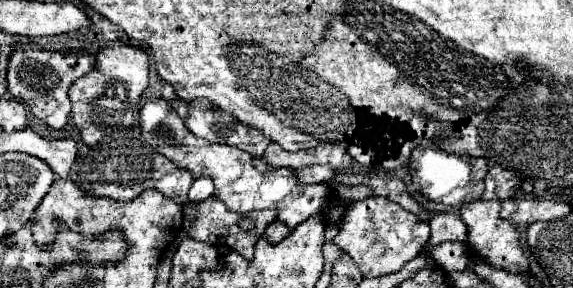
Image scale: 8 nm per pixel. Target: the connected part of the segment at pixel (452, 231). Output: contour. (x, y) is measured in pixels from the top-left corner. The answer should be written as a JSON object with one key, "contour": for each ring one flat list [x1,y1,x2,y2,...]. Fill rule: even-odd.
{"contour":[[440,213,430,221,430,229,432,229,432,237,428,241,428,245,424,247,426,255,430,255,430,245,438,245,442,241,460,241,464,245,468,245,466,237,468,237,468,229,464,227,464,221,450,215,450,213]]}

